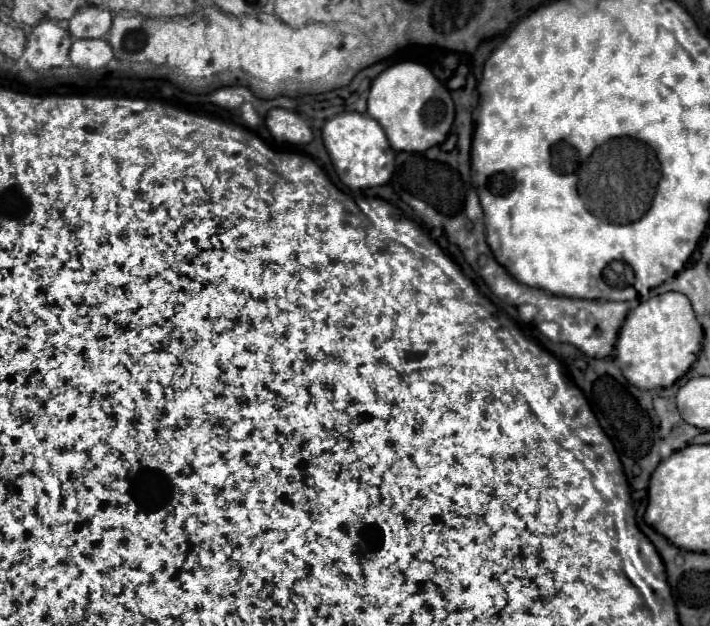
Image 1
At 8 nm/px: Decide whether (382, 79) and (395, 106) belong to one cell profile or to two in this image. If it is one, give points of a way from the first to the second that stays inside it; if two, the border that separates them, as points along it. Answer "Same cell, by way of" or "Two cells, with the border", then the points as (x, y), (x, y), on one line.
Same cell, by way of (391, 94)

